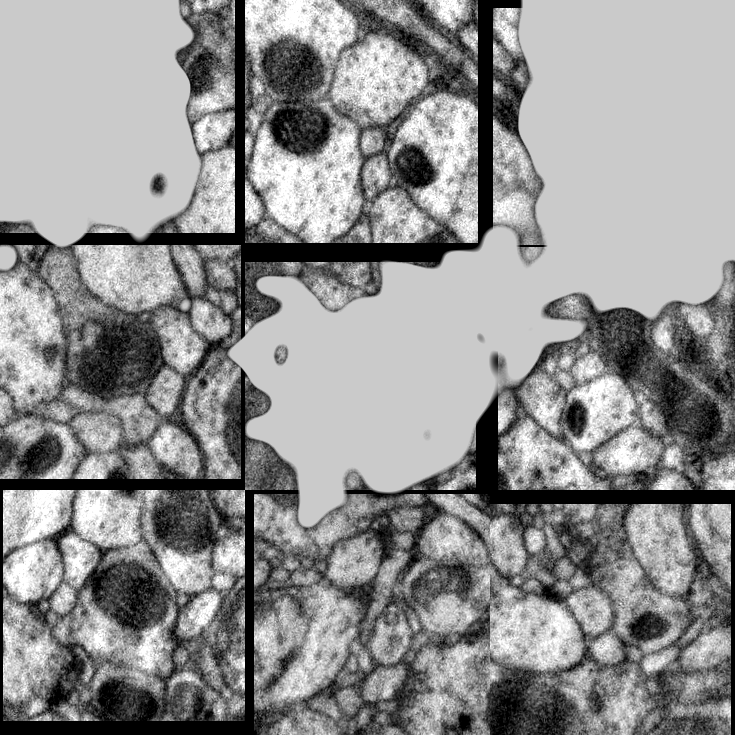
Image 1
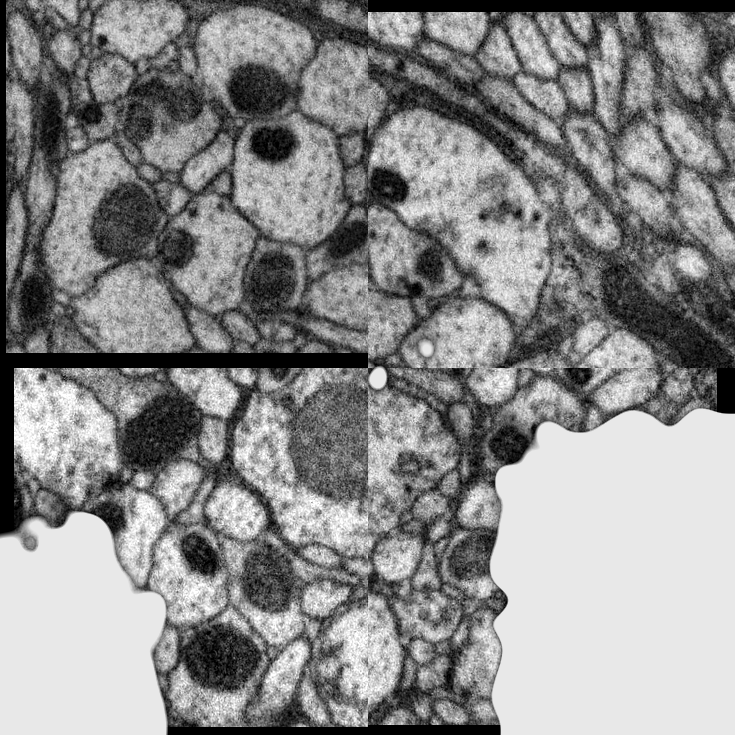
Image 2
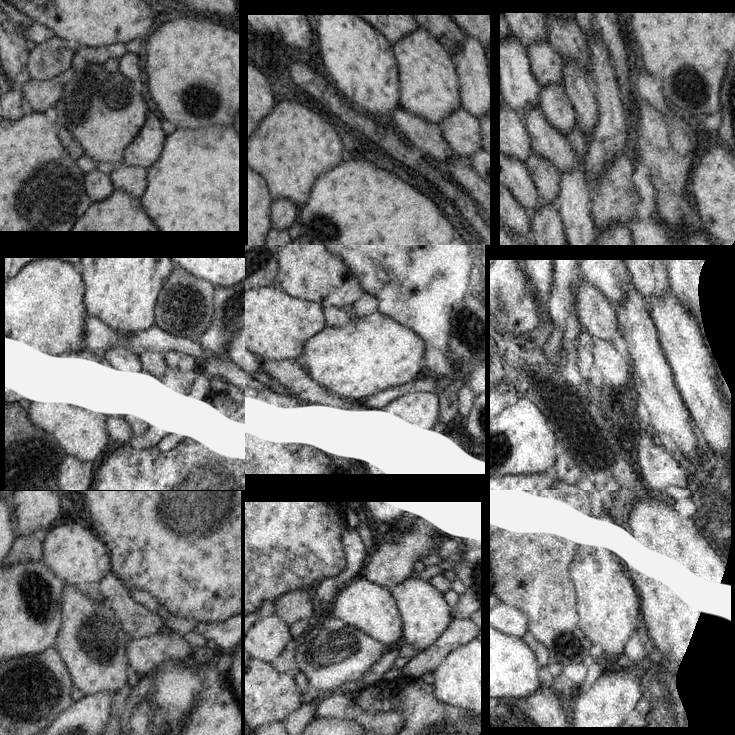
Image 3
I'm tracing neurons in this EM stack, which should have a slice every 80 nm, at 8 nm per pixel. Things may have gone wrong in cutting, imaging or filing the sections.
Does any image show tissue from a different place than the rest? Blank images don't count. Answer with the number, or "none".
none

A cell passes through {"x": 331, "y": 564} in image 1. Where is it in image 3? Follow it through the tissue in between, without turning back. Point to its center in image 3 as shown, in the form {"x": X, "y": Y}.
{"x": 267, "y": 638}

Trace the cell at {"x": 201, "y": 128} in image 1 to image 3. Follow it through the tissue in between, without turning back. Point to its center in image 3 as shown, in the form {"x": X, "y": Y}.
{"x": 146, "y": 150}

